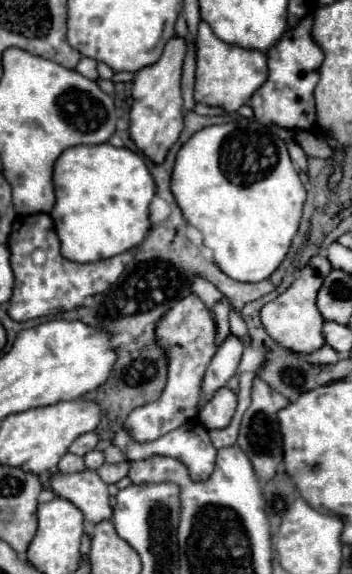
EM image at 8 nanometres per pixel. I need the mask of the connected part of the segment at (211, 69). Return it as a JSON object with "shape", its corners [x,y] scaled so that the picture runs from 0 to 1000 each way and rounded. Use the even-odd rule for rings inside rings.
{"shape":[[[582,37],[565,40],[560,141],[554,141],[560,179],[594,183],[594,186],[628,186],[645,197],[662,197],[707,176],[707,169],[753,145],[753,138],[759,138],[759,92],[753,89],[651,78],[616,68]]]}

